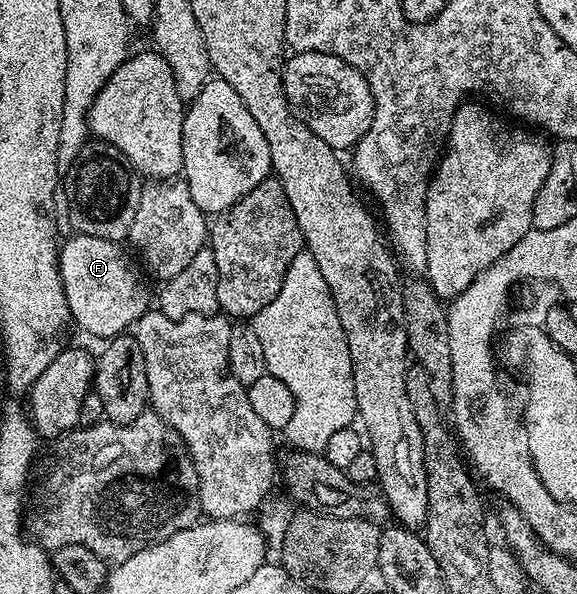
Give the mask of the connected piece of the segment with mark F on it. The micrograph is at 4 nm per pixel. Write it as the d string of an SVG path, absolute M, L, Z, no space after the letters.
M77 233L73 234L65 244L63 242L59 248L59 269L62 275L63 291L66 293L73 322L77 327L79 325L86 332L96 337L104 337L103 339L111 339L123 334L127 330L125 328L131 328L149 308L148 293L120 248L117 242Z

